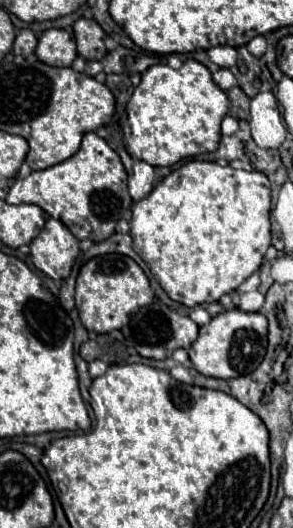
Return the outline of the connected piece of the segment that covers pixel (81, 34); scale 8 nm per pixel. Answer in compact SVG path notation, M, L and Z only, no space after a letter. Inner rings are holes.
M79 18L73 24L73 34L75 34L75 42L77 42L77 52L85 60L101 60L107 54L105 32L95 20Z

